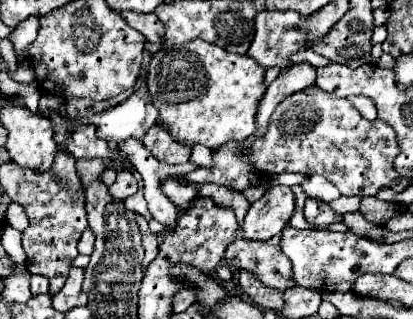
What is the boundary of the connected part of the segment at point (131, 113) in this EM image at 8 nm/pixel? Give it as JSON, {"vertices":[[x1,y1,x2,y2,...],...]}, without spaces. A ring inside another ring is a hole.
{"vertices":[[142,83,126,101,120,105,96,113,90,119,76,119,78,123,94,123,98,127,98,133,106,141,126,141,130,137,138,139,144,137,144,133,156,123,158,109,152,105,150,93,146,83]]}

